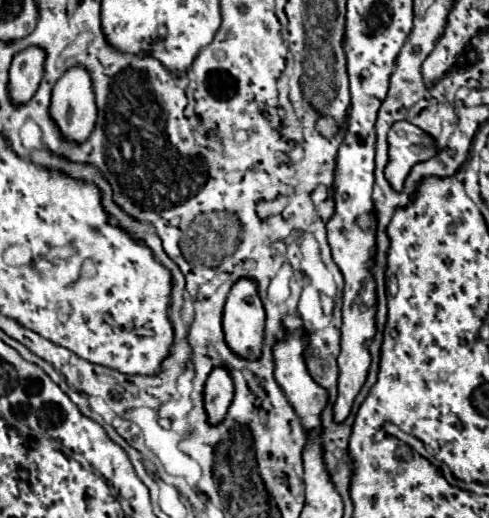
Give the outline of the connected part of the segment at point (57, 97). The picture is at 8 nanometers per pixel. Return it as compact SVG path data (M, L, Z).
M75 66L71 70L67 70L67 74L63 74L59 78L59 82L53 86L53 94L51 94L51 106L49 106L49 114L53 118L53 122L57 124L63 140L69 142L85 142L95 126L95 118L97 118L97 108L95 108L95 94L91 90L91 78L87 74L87 70L83 70L81 66Z

